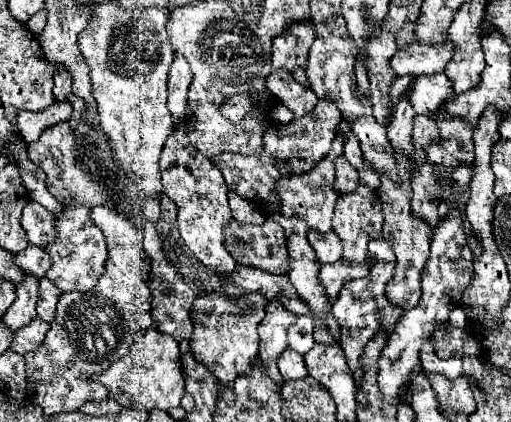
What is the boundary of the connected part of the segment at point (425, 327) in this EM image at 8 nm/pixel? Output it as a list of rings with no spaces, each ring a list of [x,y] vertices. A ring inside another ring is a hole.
[[[453,213],[451,217],[443,219],[437,229],[433,231],[431,239],[431,255],[423,269],[423,295],[417,307],[403,313],[403,317],[397,323],[397,329],[391,333],[381,357],[379,357],[379,391],[385,401],[395,403],[399,397],[399,387],[411,383],[411,375],[423,375],[421,361],[419,361],[419,349],[421,345],[431,337],[433,331],[440,327],[447,327],[449,313],[459,305],[461,293],[469,283],[473,281],[473,255],[465,241],[465,229],[463,229],[461,213]]]

